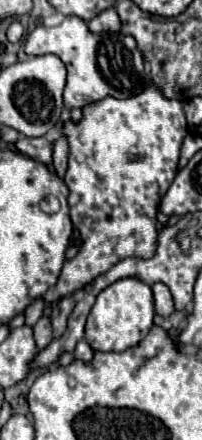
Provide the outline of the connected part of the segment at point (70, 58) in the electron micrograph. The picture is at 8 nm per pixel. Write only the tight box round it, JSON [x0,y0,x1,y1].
[23,16,151,108]

